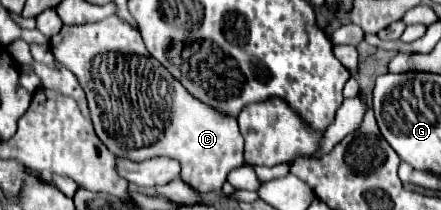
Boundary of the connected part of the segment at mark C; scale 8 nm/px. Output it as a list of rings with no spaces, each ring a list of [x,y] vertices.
[[[110,16],[96,24],[62,26],[62,30],[52,38],[50,48],[56,60],[78,78],[88,98],[90,118],[96,134],[118,158],[128,158],[134,162],[154,156],[176,158],[182,164],[182,180],[204,194],[220,190],[228,172],[244,164],[244,140],[236,118],[226,116],[224,112],[218,112],[216,108],[210,108],[208,104],[202,104],[202,100],[190,96],[190,92],[186,92],[186,88],[182,88],[182,84],[148,54],[140,32],[130,28],[126,20]]]

